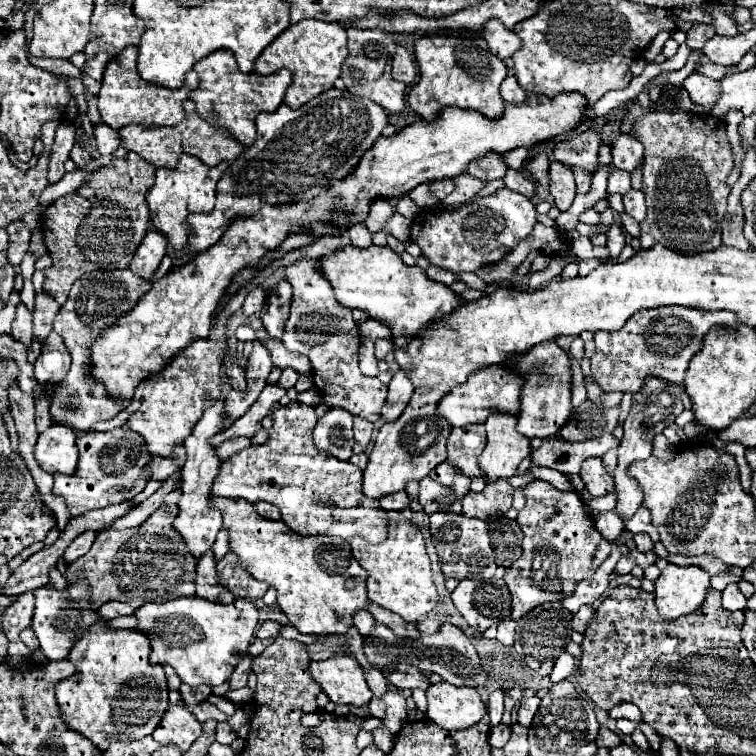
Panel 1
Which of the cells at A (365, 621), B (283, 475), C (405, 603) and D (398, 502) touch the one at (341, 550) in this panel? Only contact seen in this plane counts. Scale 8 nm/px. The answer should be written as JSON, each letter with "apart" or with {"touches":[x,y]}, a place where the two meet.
{"A":{"touches":[354,613]},"B":{"touches":[312,535]},"C":{"touches":[366,577]},"D":"apart"}

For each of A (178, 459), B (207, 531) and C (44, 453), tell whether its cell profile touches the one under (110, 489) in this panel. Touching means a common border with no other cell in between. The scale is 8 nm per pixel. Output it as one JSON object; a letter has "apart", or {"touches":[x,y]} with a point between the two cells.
{"A":{"touches":[146,470]},"B":"apart","C":{"touches":[76,463]}}

